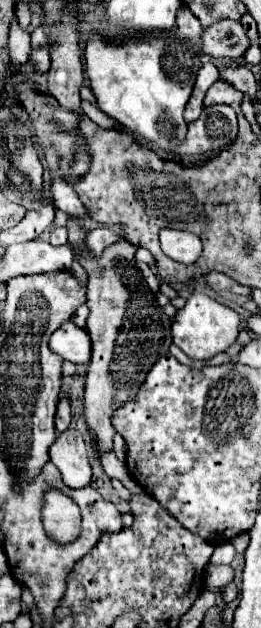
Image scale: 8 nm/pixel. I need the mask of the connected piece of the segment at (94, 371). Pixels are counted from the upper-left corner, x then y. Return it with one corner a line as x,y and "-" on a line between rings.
120,239
108,247
102,257
80,257
88,249
76,249
74,259
80,261
80,265
88,271
88,307
90,315
86,321
86,329
92,337
92,359
88,363
88,373
86,373
86,385
84,385
84,419
90,429
92,441
96,443
100,453
110,453
112,451
112,439
116,429
112,427
112,413
124,405
124,401
132,401
132,397
140,391
140,385
144,383
144,377
148,375
148,369
152,365
168,355
168,347
172,343
170,335
170,317
164,313
164,309
156,303
156,295
150,291
146,285
140,269
136,267
136,247
132,247
126,239

